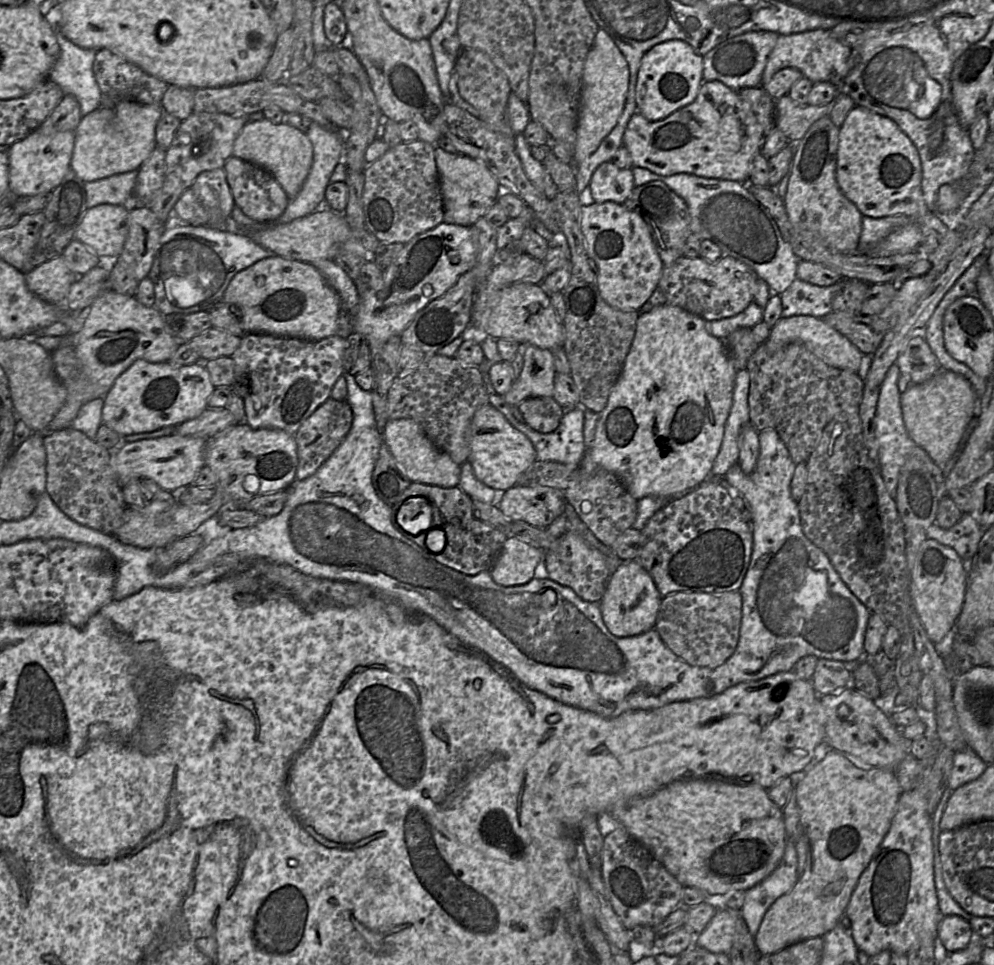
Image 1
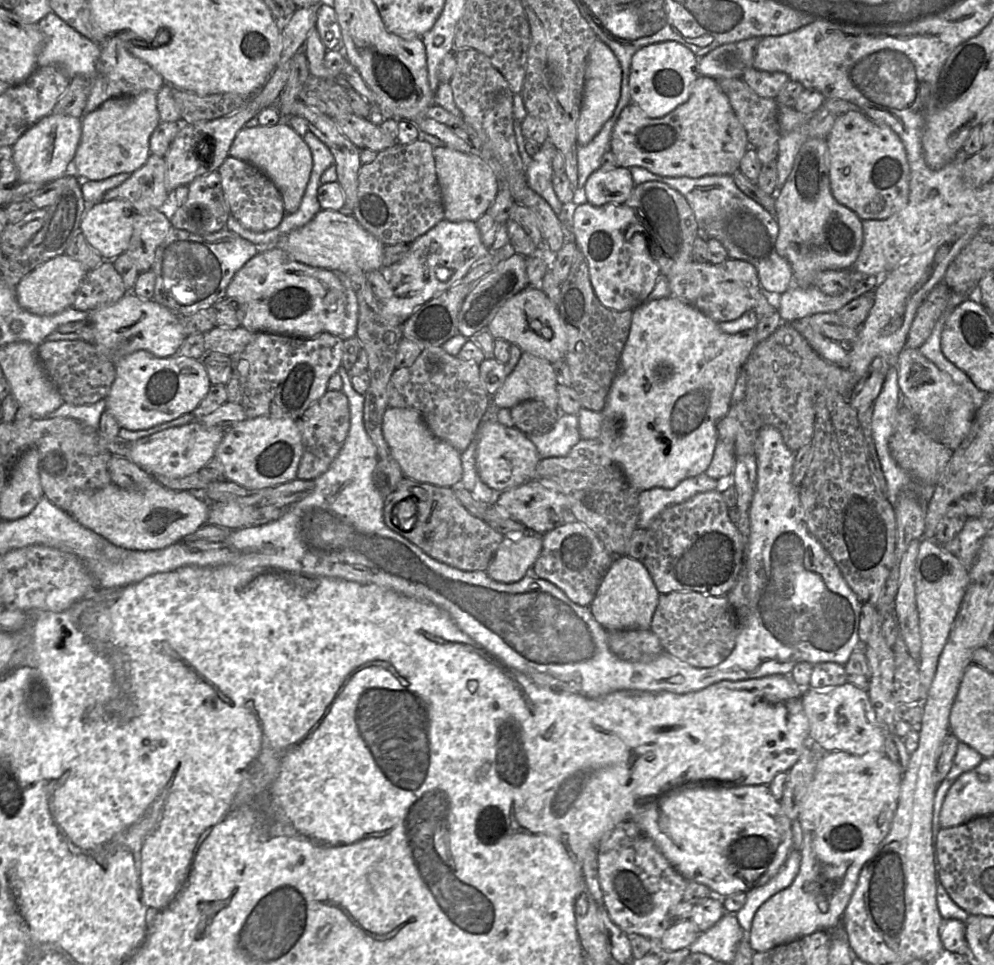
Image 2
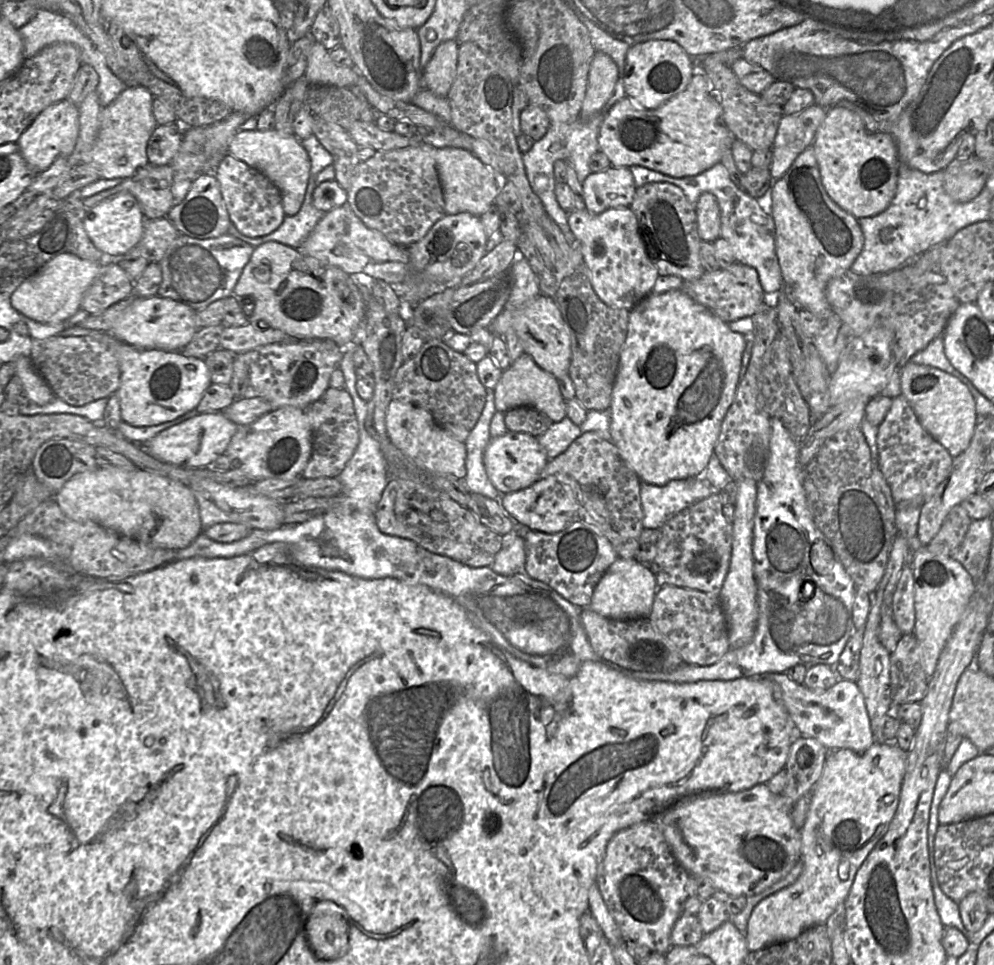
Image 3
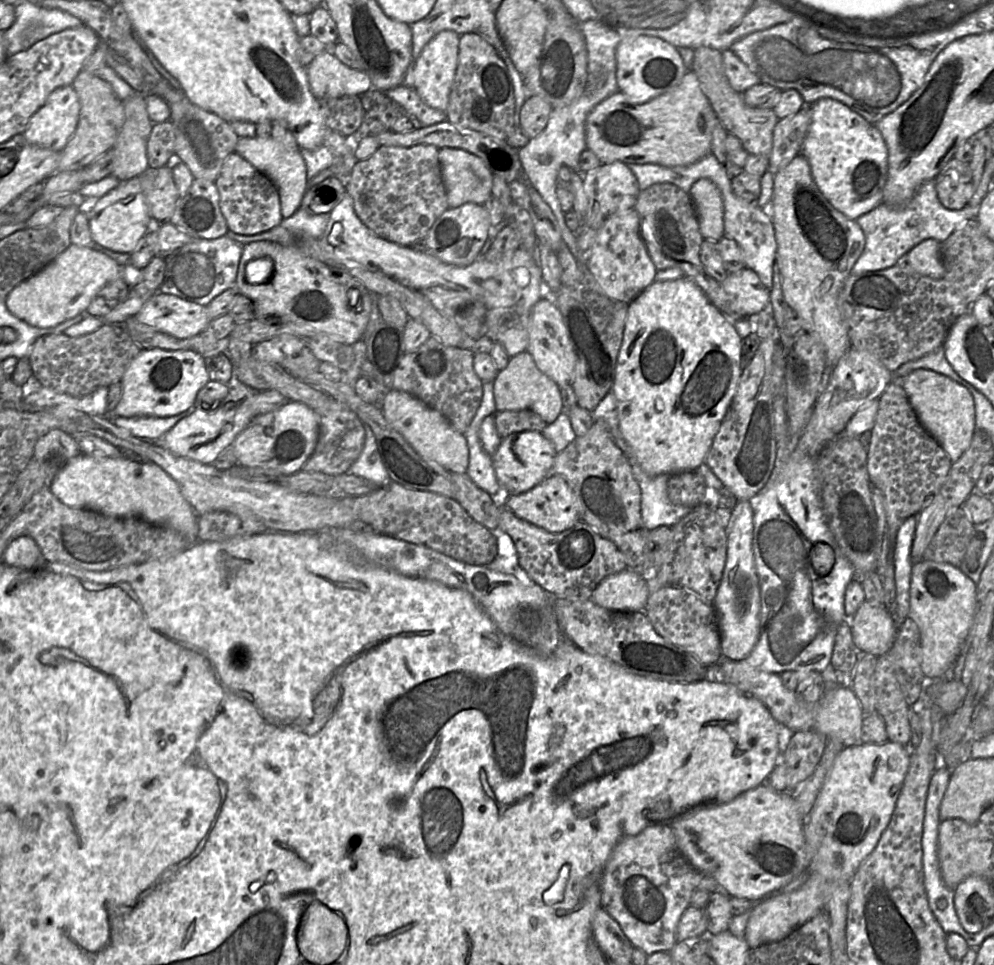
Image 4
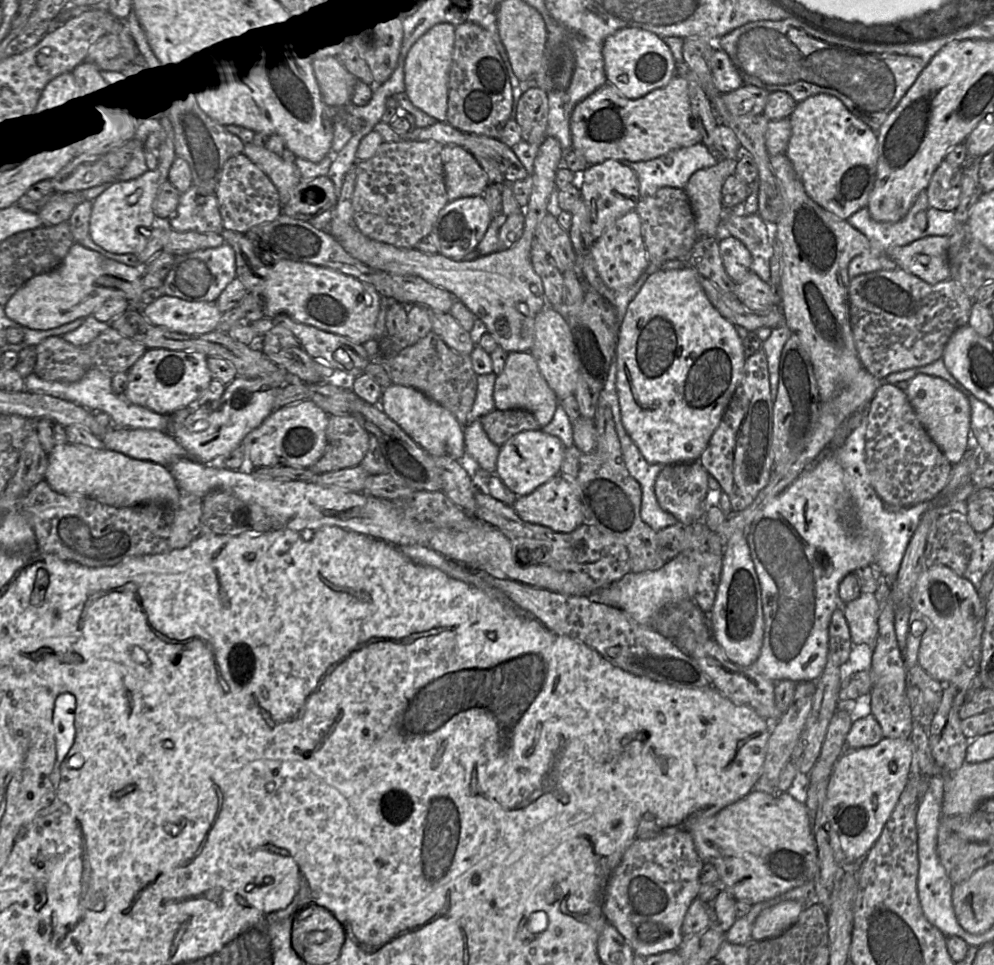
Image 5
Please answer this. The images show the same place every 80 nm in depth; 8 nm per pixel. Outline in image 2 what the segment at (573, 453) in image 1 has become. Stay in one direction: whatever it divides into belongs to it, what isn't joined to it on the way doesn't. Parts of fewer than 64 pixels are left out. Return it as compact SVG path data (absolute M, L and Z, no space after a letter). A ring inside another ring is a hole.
M560 413L554 427L545 434L526 434L536 446L541 459L566 456L582 438L578 415Z

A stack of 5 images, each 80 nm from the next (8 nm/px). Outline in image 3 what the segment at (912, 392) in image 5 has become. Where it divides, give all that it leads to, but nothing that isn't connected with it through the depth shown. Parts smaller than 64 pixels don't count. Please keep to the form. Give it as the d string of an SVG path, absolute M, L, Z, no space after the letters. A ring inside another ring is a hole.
M906 362L900 367L901 395L909 402L921 426L954 458L969 445L976 425L975 400L969 389L952 375L931 367Z

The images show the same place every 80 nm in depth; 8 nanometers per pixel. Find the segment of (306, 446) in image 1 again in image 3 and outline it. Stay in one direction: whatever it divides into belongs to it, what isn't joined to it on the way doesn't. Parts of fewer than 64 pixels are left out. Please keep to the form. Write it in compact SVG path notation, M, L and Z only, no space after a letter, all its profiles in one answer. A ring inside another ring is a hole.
M328 387L306 408L306 414L311 426L312 453L301 477L304 479L338 477L359 443L359 425L350 394L344 388Z

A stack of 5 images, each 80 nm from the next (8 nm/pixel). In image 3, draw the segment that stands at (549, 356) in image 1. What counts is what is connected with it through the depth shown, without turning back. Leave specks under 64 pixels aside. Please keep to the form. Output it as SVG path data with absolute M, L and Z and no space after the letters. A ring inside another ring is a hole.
M525 352L503 370L494 392L496 411L506 412L512 408L530 406L546 414L553 422L558 422L567 416L566 400L561 394L558 380L554 375L539 367Z

